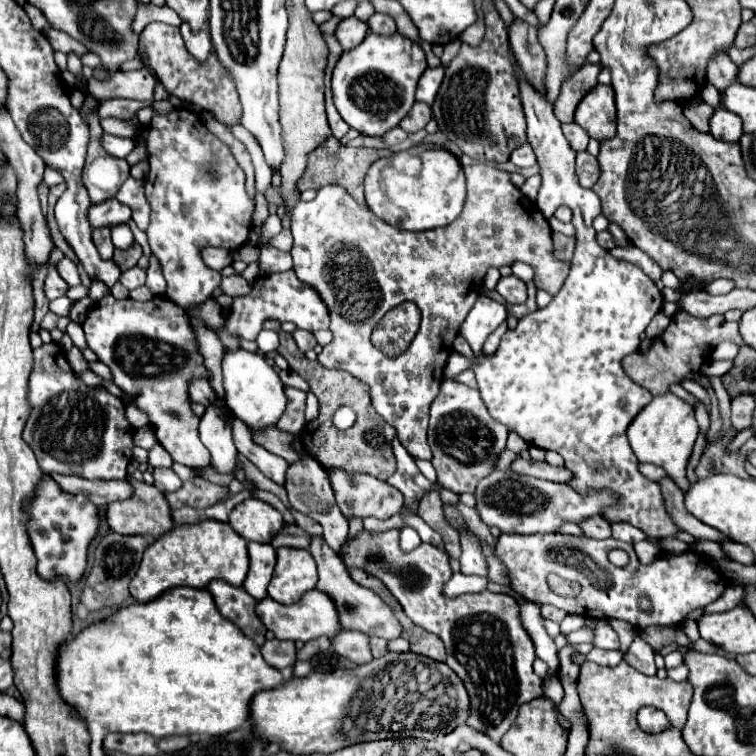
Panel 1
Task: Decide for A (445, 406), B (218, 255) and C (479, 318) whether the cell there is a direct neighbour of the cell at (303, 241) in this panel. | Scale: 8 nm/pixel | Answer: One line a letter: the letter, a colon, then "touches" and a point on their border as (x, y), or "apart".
A: touches (429, 419)
B: apart
C: touches (468, 313)

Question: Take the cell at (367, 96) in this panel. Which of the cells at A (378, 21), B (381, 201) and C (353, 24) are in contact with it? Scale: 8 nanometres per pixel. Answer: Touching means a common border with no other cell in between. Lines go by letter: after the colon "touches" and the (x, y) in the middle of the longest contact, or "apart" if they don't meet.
A: touches (383, 34)
B: apart
C: touches (359, 44)

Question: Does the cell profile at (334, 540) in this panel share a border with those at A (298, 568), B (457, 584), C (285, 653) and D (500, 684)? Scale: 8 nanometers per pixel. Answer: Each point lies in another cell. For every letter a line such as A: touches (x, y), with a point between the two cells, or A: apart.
A: apart
B: apart
C: apart
D: touches (342, 544)

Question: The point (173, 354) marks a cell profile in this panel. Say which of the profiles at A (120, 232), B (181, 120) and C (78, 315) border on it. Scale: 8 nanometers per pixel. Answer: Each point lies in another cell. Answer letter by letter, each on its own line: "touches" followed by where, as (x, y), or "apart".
A: apart
B: touches (176, 304)
C: touches (87, 312)

